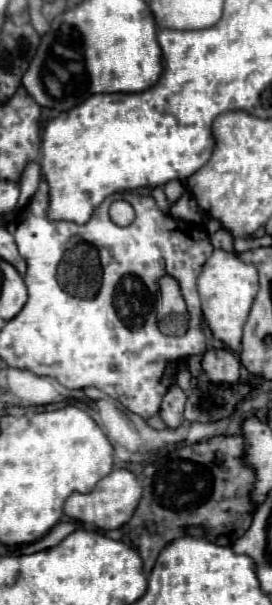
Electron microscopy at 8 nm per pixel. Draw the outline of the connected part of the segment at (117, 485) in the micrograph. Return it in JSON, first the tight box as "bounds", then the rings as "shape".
{"bounds":[64,469,142,531],"shape":[[[114,469],[104,479],[100,479],[100,483],[96,483],[92,493],[86,493],[86,495],[72,493],[64,503],[64,513],[74,521],[82,521],[82,523],[100,527],[104,531],[120,529],[124,523],[130,521],[130,517],[140,501],[140,495],[142,495],[142,487],[132,473],[128,469]]]}

